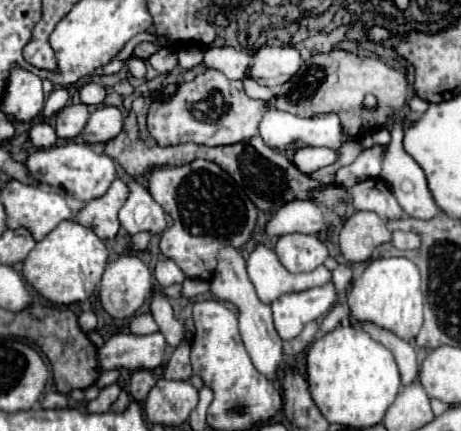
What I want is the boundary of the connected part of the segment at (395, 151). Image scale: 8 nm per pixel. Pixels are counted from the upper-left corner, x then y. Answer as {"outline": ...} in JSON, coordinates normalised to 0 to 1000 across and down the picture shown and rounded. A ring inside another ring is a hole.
{"outline":[[[861,281],[848,299],[848,341],[831,369],[831,397],[826,397],[826,415],[839,420],[839,434],[848,439],[848,448],[857,448],[857,462],[866,466],[870,485],[900,508],[918,508],[931,513],[935,503],[944,503],[944,494],[952,494],[931,439],[926,439],[926,415],[918,392],[900,378],[900,369],[892,360],[883,360],[883,350],[874,346],[874,299],[879,285]]]}

